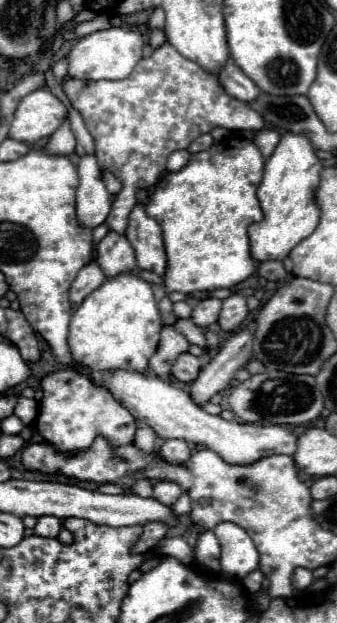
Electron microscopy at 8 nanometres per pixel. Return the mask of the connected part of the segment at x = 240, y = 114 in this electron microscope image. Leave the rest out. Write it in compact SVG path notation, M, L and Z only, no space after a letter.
M168 41L154 49L150 57L140 59L140 63L134 67L134 71L120 81L84 81L84 79L72 79L68 77L64 81L64 93L70 99L72 107L82 115L90 135L96 141L96 159L102 169L112 171L120 183L122 191L116 195L112 203L112 211L106 219L106 225L116 231L124 233L128 225L128 215L132 207L136 205L136 191L138 189L150 189L158 183L162 173L166 171L166 157L176 149L186 149L196 137L202 133L210 133L214 127L224 127L230 131L258 131L266 123L248 107L248 103L238 101L222 89L216 75L204 73L204 69L184 59Z

